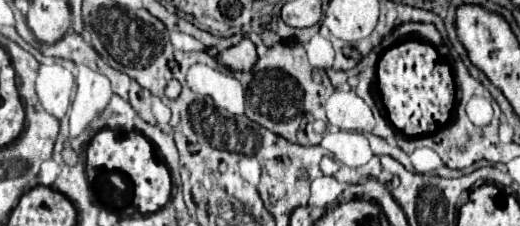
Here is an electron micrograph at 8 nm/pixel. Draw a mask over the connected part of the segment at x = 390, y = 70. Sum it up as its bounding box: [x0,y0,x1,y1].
[378,41,456,137]

